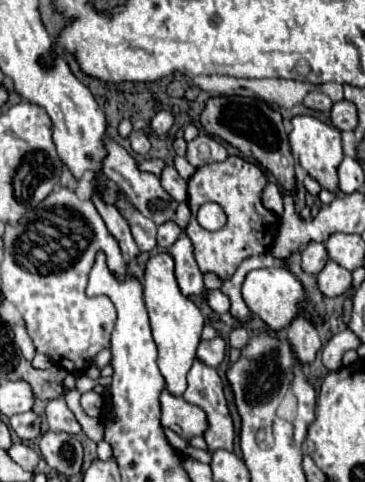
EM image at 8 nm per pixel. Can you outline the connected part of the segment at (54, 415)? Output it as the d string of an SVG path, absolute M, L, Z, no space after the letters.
M63 397L47 401L45 415L47 415L47 423L49 423L51 431L65 431L69 435L75 435L81 431L81 425L77 423L75 415L69 411Z

